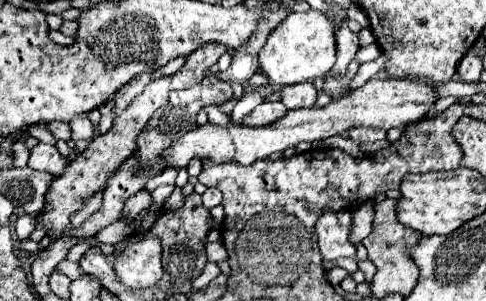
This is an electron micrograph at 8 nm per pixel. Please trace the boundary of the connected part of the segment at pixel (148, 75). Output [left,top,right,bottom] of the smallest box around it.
[113,68,159,116]

